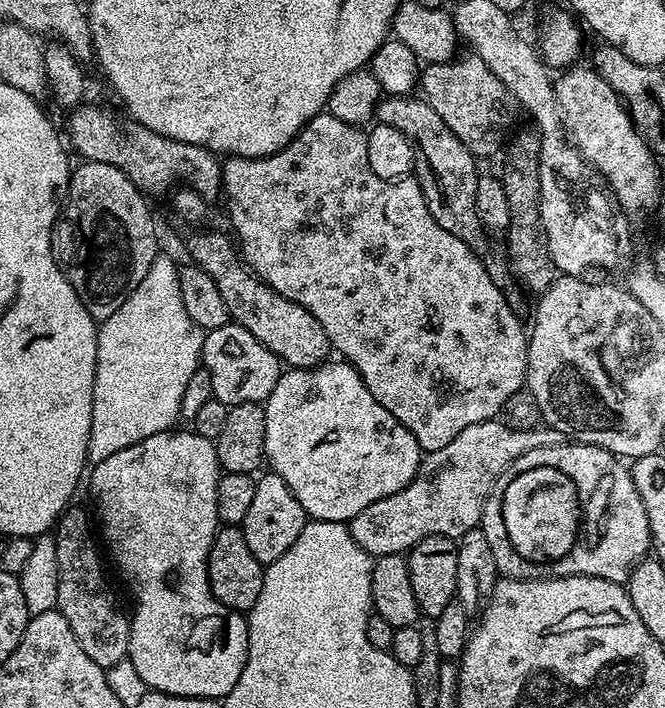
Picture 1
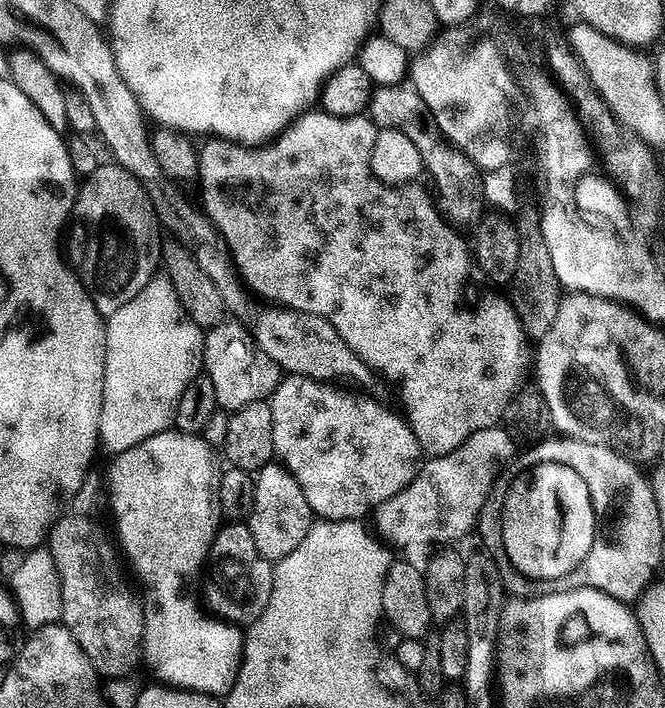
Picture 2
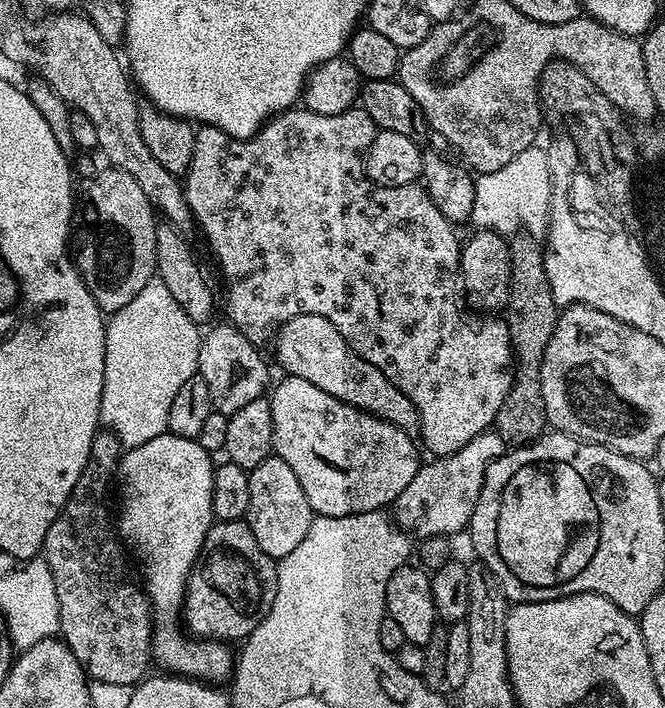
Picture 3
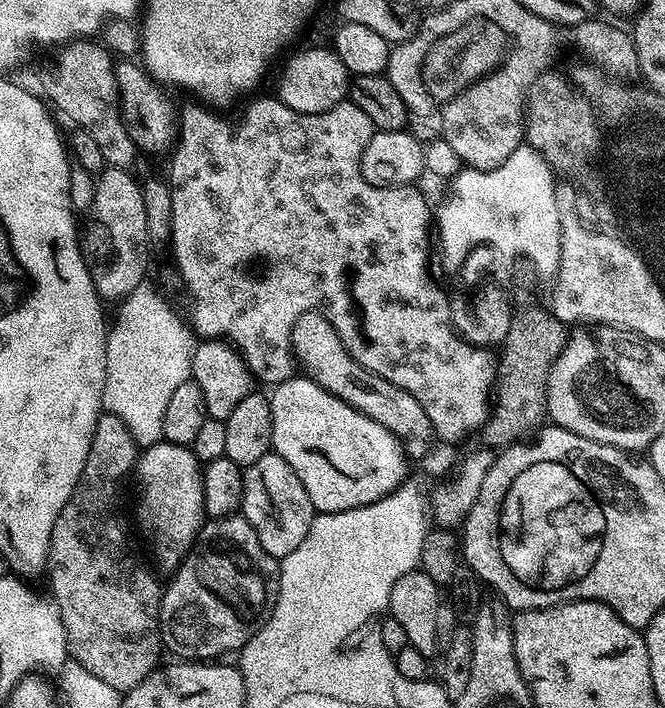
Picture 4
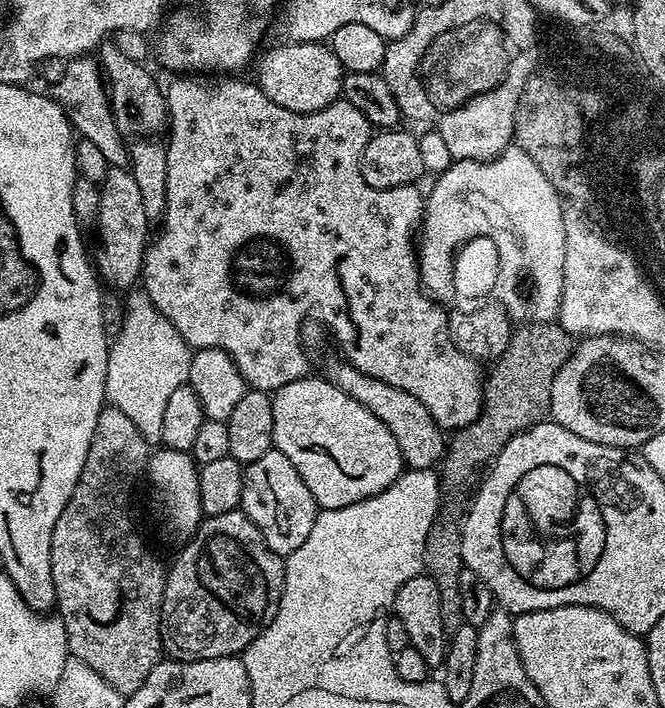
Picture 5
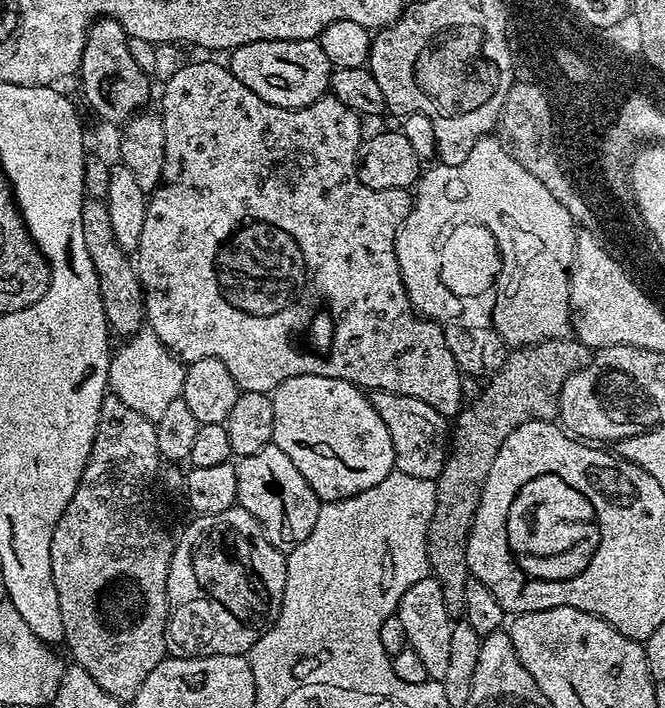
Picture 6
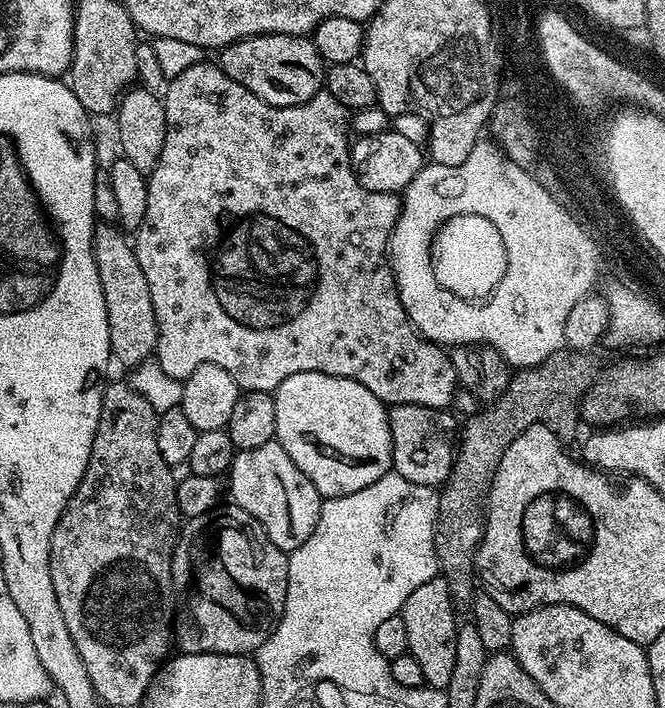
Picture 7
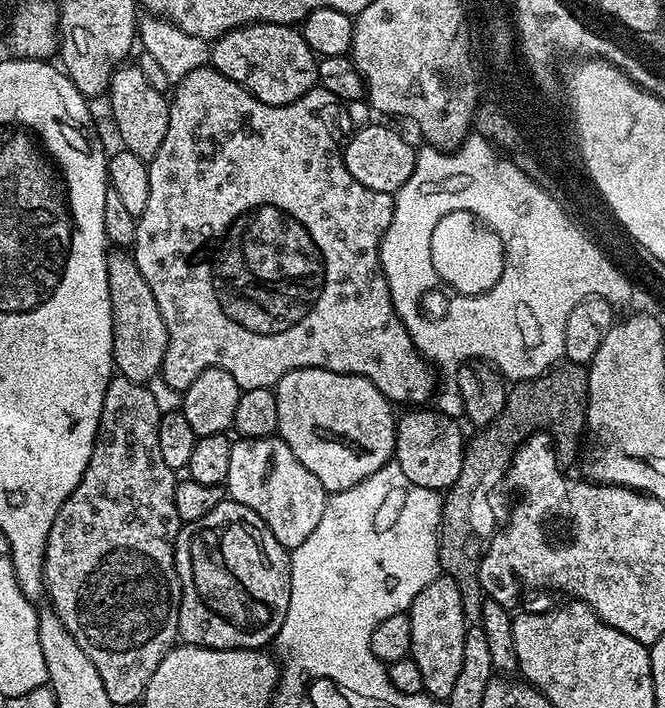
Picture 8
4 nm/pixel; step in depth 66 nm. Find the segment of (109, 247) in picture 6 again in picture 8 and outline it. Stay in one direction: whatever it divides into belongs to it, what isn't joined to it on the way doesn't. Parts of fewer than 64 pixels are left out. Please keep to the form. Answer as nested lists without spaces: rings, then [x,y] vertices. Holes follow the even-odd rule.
[[[122,250],[109,255],[107,282],[110,287],[113,367],[119,375],[131,381],[149,383],[159,375],[169,340],[154,294],[142,277],[136,260]]]

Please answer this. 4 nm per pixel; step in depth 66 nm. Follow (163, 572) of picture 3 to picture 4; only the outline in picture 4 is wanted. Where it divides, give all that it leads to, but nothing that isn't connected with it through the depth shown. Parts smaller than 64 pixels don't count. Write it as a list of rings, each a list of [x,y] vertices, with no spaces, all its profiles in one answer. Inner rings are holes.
[[[149,444],[139,453],[134,477],[140,483],[136,520],[152,547],[152,556],[171,574],[179,568],[206,523],[201,461],[183,444]]]

